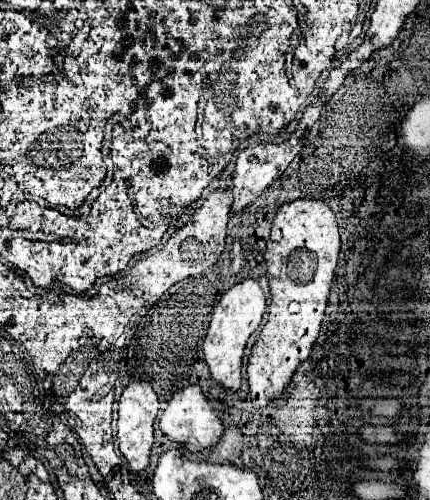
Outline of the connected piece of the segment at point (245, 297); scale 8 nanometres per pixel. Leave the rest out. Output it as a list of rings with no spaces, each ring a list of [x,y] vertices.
[[[244,279],[230,287],[220,303],[214,307],[212,317],[208,325],[208,333],[204,337],[204,359],[210,367],[212,379],[218,381],[222,387],[238,391],[240,389],[240,371],[242,371],[242,357],[244,357],[244,347],[250,335],[256,331],[256,327],[262,321],[266,309],[266,295],[258,283],[258,279]]]

